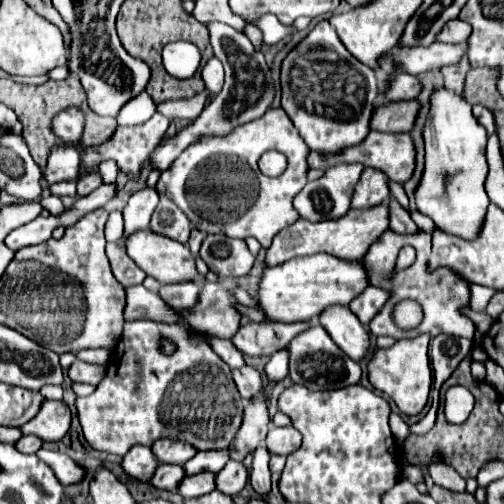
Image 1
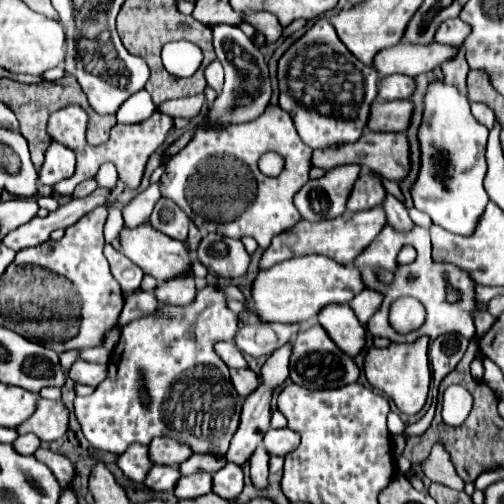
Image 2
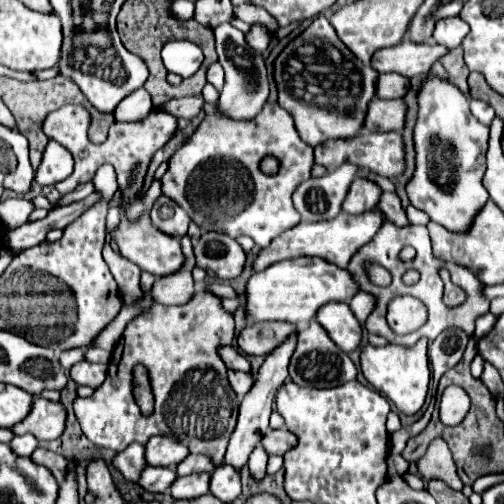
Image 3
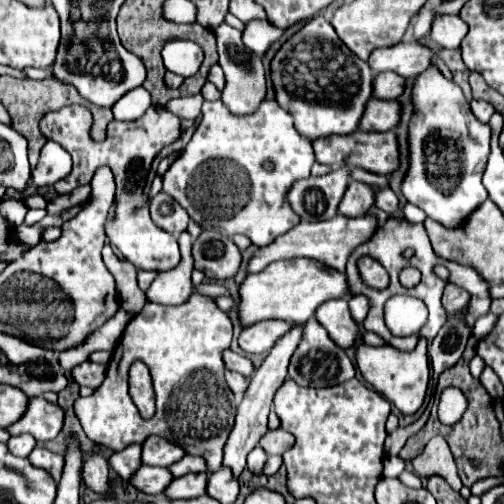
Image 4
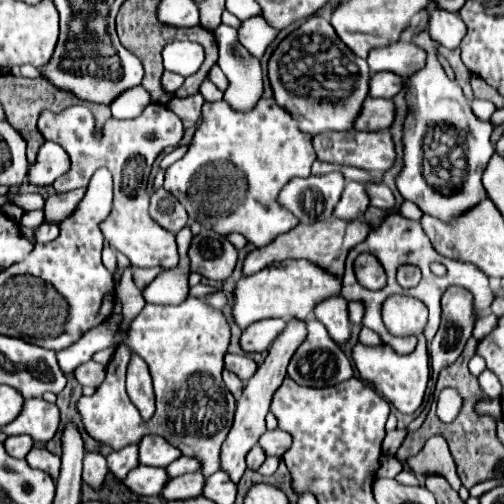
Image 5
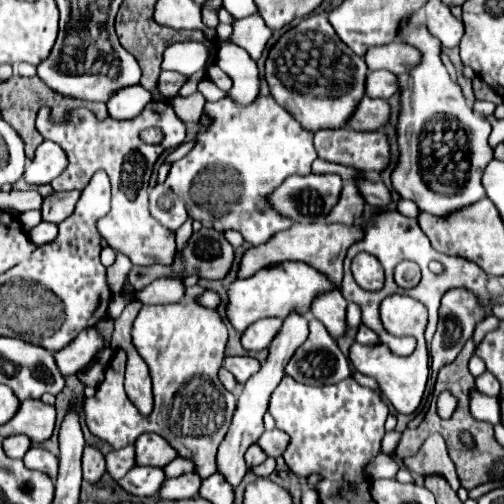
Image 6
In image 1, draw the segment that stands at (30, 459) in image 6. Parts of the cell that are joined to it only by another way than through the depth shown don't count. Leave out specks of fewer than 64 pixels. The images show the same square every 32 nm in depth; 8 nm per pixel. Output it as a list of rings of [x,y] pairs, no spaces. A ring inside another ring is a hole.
[[[40,448],[40,450],[36,452],[36,456],[38,456],[40,460],[44,460],[44,462],[52,468],[52,472],[56,474],[56,478],[58,478],[60,484],[64,484],[64,486],[76,484],[76,482],[80,482],[82,476],[84,476],[84,470],[82,470],[74,460],[70,460],[66,454]]]

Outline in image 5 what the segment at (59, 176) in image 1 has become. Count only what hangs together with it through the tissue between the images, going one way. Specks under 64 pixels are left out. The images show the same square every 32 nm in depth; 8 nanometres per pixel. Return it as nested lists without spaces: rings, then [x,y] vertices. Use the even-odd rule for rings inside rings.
[[[44,142],[38,150],[36,162],[28,166],[26,180],[36,186],[52,184],[58,176],[62,176],[68,170],[68,164],[70,160],[62,146],[58,146],[56,142]]]

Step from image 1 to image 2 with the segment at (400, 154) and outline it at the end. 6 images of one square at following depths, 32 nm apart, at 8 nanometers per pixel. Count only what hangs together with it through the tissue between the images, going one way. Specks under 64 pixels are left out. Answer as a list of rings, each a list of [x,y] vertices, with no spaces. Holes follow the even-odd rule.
[[[365,130],[363,135],[352,144],[338,144],[332,148],[320,148],[312,153],[312,167],[332,170],[342,164],[358,164],[362,168],[368,168],[376,172],[378,176],[384,176],[388,180],[400,180],[408,174],[410,162],[408,162],[408,140],[406,134],[400,132],[372,132]]]

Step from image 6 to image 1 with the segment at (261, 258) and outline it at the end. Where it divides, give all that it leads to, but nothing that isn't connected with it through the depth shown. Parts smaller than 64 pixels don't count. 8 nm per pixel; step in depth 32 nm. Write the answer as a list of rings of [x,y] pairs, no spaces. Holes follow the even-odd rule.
[[[384,204],[376,208],[364,208],[364,210],[348,210],[342,218],[336,220],[324,220],[324,222],[308,222],[308,220],[298,220],[296,224],[284,228],[280,232],[272,246],[266,252],[266,266],[276,266],[282,264],[290,258],[296,256],[310,256],[318,252],[332,254],[340,260],[358,260],[364,256],[364,252],[370,248],[370,244],[388,228],[388,208]]]

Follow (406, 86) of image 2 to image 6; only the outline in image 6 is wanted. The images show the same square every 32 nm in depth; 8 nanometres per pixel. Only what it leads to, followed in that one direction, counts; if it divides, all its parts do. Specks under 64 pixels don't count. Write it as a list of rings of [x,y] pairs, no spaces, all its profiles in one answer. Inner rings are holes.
[[[386,70],[368,72],[368,76],[366,76],[366,96],[386,100],[396,92],[398,92],[398,84],[396,84],[396,76],[392,72],[386,72]]]

